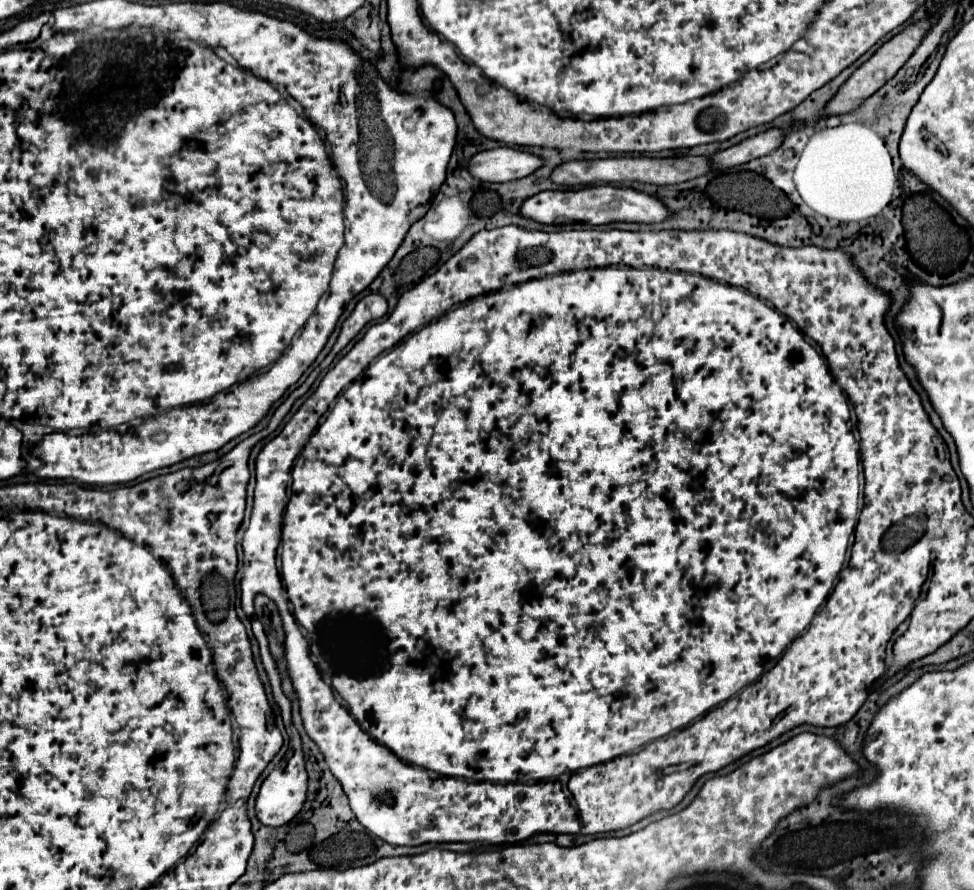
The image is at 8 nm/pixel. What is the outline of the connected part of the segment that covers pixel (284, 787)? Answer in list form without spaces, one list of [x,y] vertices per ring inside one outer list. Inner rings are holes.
[[[294,738],[290,742],[294,754],[292,758],[282,766],[276,766],[266,782],[260,788],[260,794],[256,798],[256,816],[262,824],[266,826],[284,826],[288,824],[300,810],[308,794],[308,774],[306,774],[306,764],[304,764],[304,752],[302,752],[302,742],[300,738]]]

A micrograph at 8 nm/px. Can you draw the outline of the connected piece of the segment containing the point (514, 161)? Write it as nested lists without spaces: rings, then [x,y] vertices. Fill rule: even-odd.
[[[508,146],[478,152],[470,160],[470,174],[482,182],[510,182],[536,172],[544,160],[524,150]]]

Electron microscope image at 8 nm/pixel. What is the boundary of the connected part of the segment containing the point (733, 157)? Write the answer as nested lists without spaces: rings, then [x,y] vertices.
[[[770,128],[766,132],[760,132],[752,138],[742,140],[736,146],[724,150],[724,152],[714,154],[712,156],[712,166],[730,168],[730,166],[738,166],[738,164],[750,162],[754,158],[766,156],[768,152],[776,150],[784,142],[784,136],[786,136],[786,128]]]

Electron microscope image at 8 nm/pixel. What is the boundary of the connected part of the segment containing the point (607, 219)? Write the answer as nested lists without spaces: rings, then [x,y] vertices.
[[[618,186],[602,188],[582,188],[582,190],[556,190],[556,192],[538,192],[528,198],[522,208],[522,216],[528,216],[542,224],[610,224],[610,222],[636,222],[636,224],[654,224],[664,222],[672,216],[672,210],[656,196]]]

